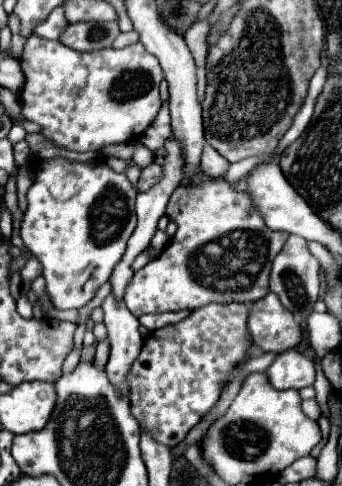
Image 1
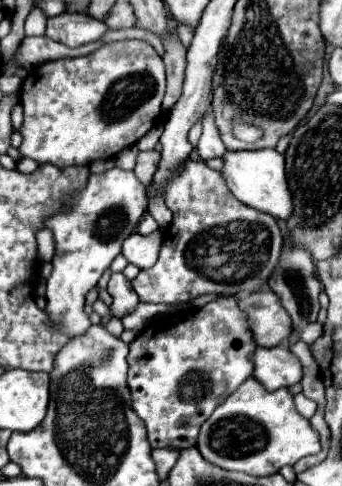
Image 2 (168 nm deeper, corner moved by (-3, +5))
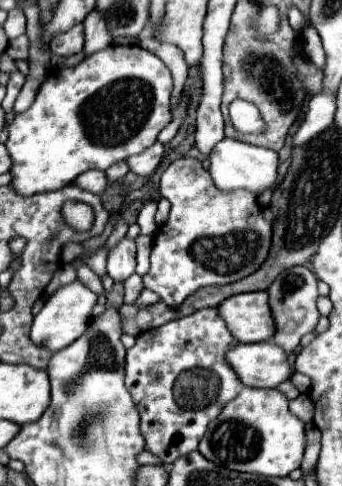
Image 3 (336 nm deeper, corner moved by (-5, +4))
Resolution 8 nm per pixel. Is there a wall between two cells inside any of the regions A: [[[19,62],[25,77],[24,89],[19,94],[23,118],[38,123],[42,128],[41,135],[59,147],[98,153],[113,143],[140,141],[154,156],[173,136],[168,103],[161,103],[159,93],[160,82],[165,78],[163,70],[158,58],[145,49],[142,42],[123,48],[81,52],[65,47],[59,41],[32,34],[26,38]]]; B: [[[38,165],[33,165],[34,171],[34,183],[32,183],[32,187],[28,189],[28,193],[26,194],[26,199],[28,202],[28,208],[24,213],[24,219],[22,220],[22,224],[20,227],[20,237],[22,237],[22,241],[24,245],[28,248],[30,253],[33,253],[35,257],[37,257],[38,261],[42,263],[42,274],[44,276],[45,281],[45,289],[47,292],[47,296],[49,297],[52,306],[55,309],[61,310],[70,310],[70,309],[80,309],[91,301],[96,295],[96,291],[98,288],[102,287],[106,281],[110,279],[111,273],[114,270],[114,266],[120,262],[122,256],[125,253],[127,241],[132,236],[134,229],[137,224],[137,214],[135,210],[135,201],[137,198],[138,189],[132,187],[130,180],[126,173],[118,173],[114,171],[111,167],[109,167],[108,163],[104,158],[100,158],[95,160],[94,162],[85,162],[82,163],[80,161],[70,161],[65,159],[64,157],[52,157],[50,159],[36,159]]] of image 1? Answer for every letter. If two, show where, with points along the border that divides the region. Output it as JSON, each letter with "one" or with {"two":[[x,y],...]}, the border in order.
{"A":{"two":[[162,103],[156,116],[139,136],[139,140]]},"B":"one"}

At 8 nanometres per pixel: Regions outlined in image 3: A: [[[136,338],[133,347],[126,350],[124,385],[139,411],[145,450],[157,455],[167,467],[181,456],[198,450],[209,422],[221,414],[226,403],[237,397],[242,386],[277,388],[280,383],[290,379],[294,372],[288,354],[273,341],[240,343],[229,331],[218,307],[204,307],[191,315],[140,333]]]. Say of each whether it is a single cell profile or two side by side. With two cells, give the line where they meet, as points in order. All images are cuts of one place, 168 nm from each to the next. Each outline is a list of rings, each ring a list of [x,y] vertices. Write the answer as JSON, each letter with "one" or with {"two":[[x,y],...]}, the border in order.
{"A":{"two":[[240,343],[232,347],[225,354],[225,357],[242,385]]}}

